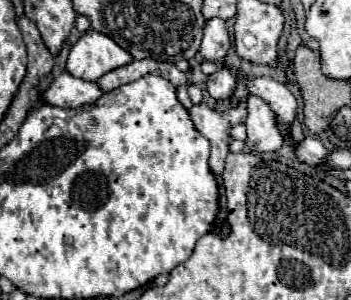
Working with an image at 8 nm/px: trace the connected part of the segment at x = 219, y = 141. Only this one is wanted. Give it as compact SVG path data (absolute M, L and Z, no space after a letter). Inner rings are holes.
M237 101L225 111L215 111L205 103L193 105L189 109L189 117L195 129L211 141L211 157L209 167L215 175L223 171L225 157L229 153L229 131L233 125L243 123L247 117L247 101Z

